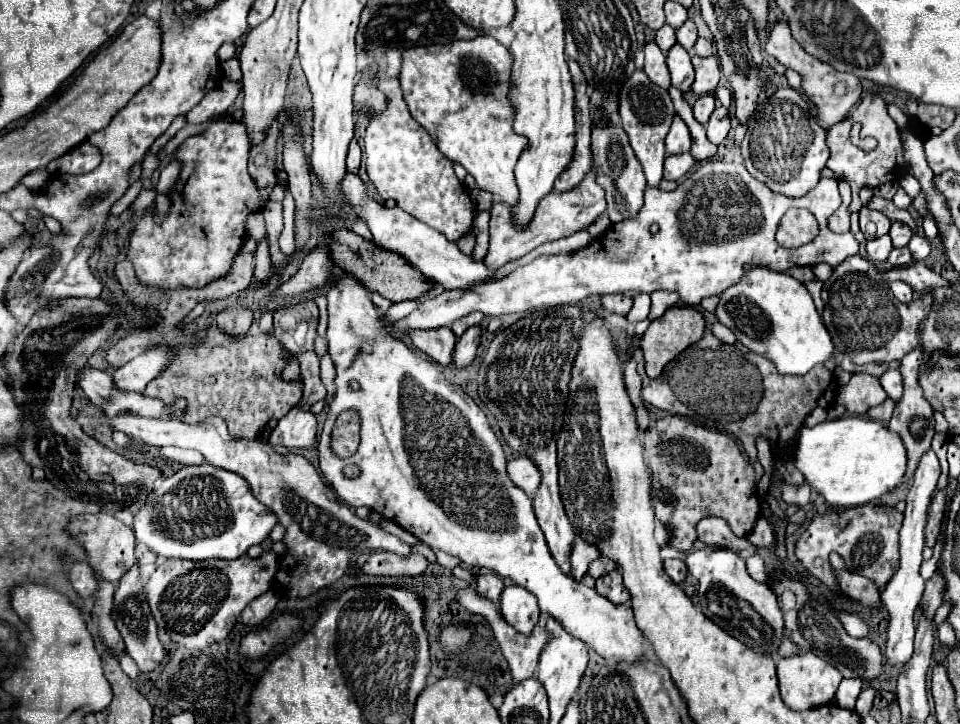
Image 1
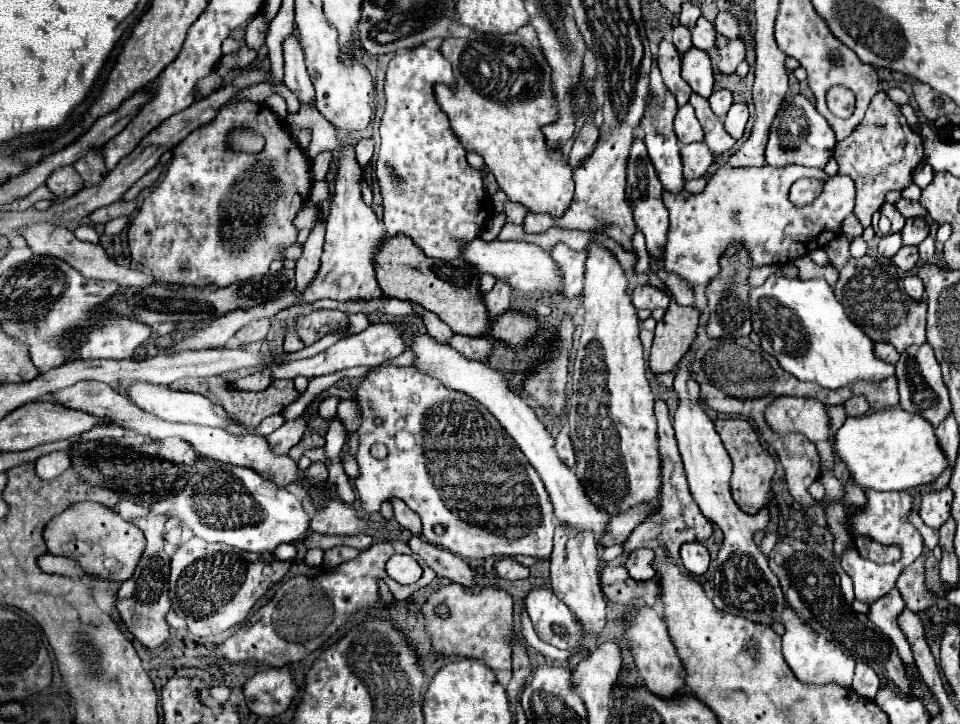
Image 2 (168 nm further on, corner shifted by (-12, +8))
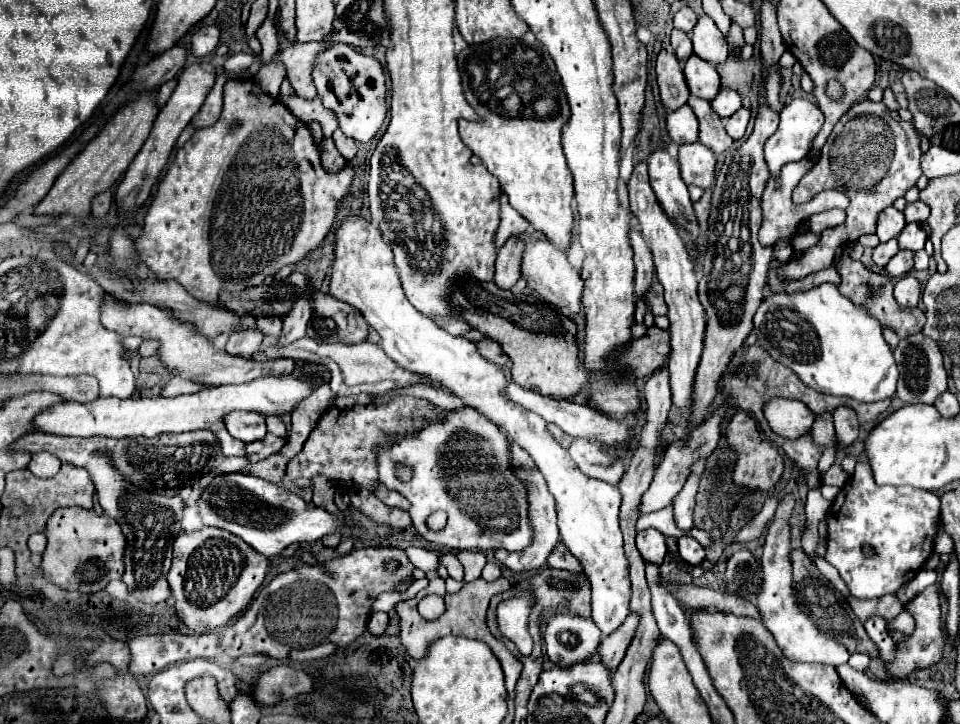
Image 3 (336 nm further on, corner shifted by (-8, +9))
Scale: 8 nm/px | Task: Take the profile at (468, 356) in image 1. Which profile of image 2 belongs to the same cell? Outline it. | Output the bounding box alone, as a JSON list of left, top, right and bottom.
[485,280,511,314]

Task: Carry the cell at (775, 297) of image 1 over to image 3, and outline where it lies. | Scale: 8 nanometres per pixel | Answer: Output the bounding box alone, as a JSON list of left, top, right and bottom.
[753,285,899,403]

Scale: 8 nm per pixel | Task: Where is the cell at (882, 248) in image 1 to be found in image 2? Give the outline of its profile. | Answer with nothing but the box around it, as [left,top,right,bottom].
[879,234,901,258]

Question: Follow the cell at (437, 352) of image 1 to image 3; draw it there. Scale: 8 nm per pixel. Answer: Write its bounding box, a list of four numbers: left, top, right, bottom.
[475,339,509,365]

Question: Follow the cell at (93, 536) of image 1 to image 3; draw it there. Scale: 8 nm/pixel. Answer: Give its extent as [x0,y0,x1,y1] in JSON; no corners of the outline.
[41,507,127,593]

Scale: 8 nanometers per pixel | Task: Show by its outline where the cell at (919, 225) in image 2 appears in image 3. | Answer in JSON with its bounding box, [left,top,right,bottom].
[899,223,927,251]

